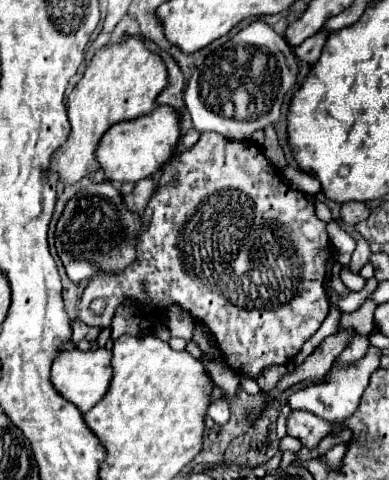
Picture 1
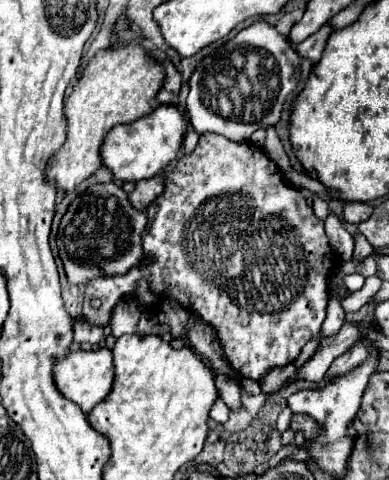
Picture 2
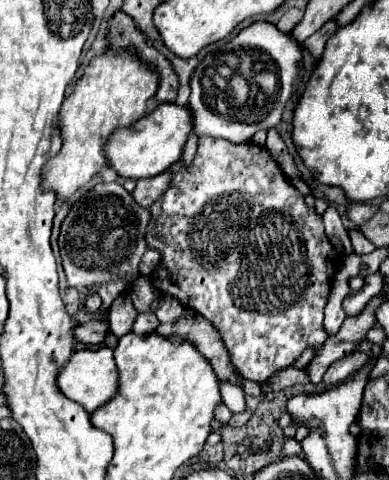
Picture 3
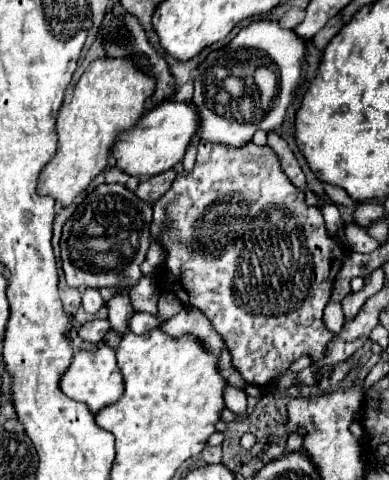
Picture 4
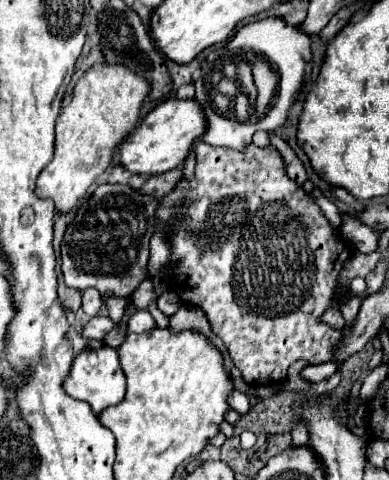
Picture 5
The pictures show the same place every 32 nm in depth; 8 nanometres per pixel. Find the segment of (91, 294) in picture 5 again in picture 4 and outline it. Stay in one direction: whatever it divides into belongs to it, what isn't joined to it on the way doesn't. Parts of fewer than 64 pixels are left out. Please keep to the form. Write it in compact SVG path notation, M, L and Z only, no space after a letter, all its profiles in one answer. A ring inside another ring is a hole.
M88 290L88 292L84 294L84 298L82 298L82 306L84 306L86 312L90 312L90 314L96 314L96 312L98 312L98 308L102 306L102 300L98 300L96 290Z

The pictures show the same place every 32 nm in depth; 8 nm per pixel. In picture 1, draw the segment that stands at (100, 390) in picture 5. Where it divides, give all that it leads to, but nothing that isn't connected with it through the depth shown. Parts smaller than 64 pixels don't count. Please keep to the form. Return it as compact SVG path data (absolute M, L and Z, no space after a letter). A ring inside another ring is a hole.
M94 348L94 350L86 350L86 352L64 350L52 362L50 380L52 380L52 386L58 390L58 394L62 394L68 402L72 402L80 412L88 412L108 392L108 386L112 380L110 350L106 350L106 348Z

